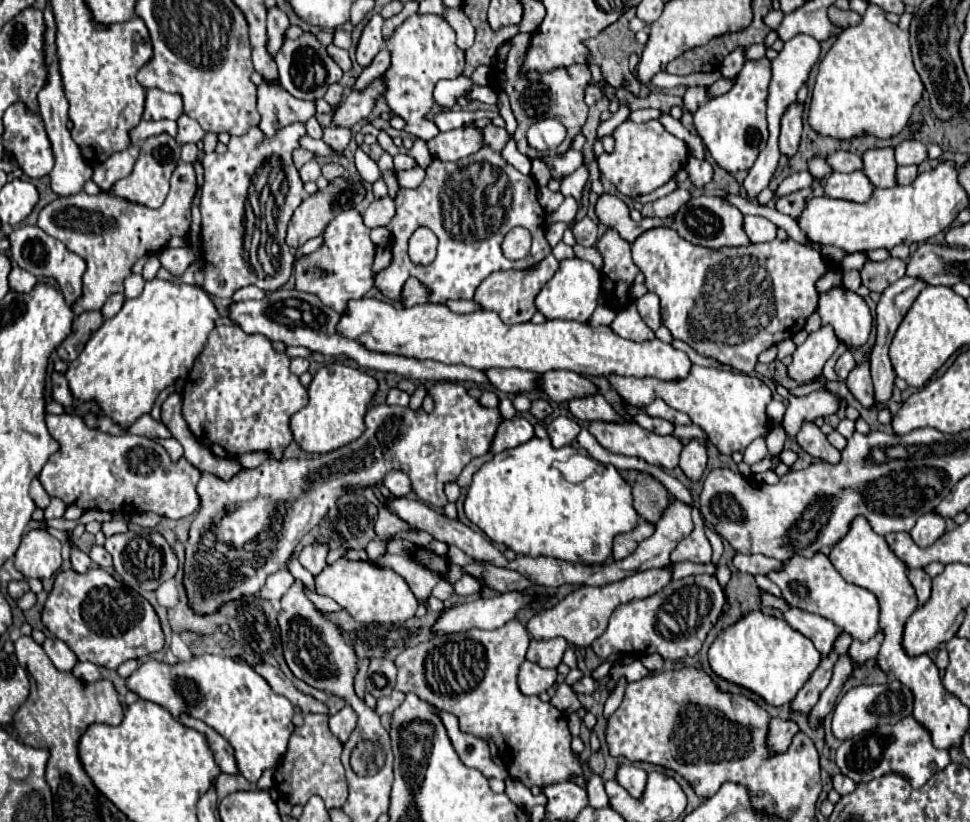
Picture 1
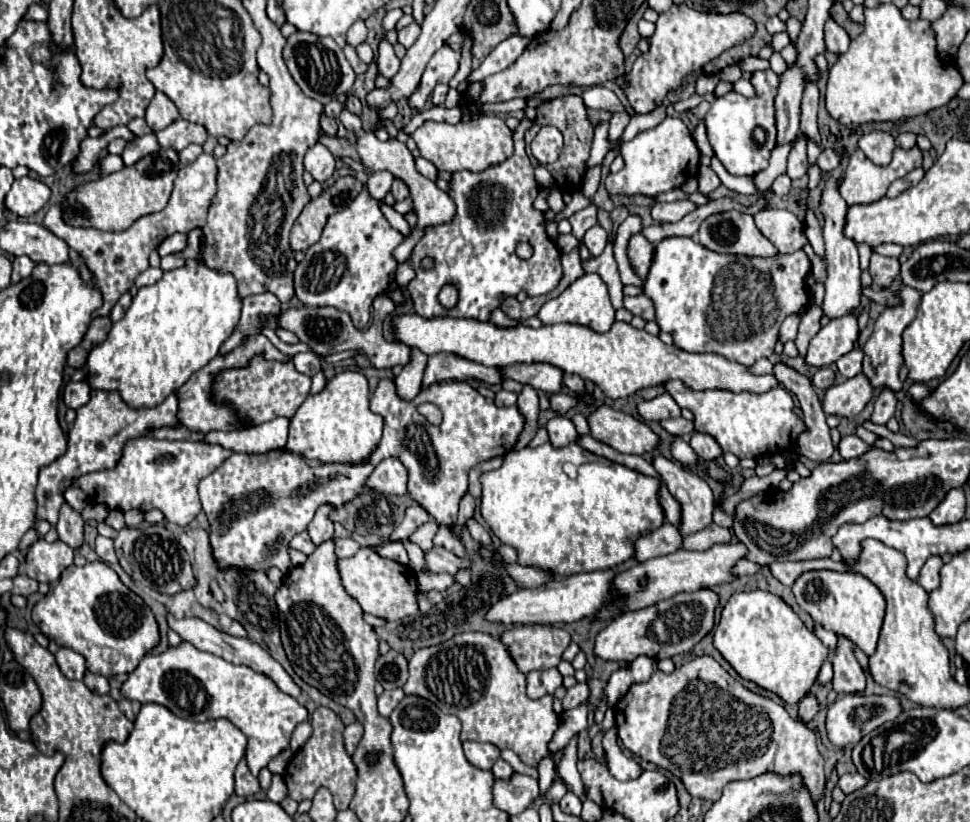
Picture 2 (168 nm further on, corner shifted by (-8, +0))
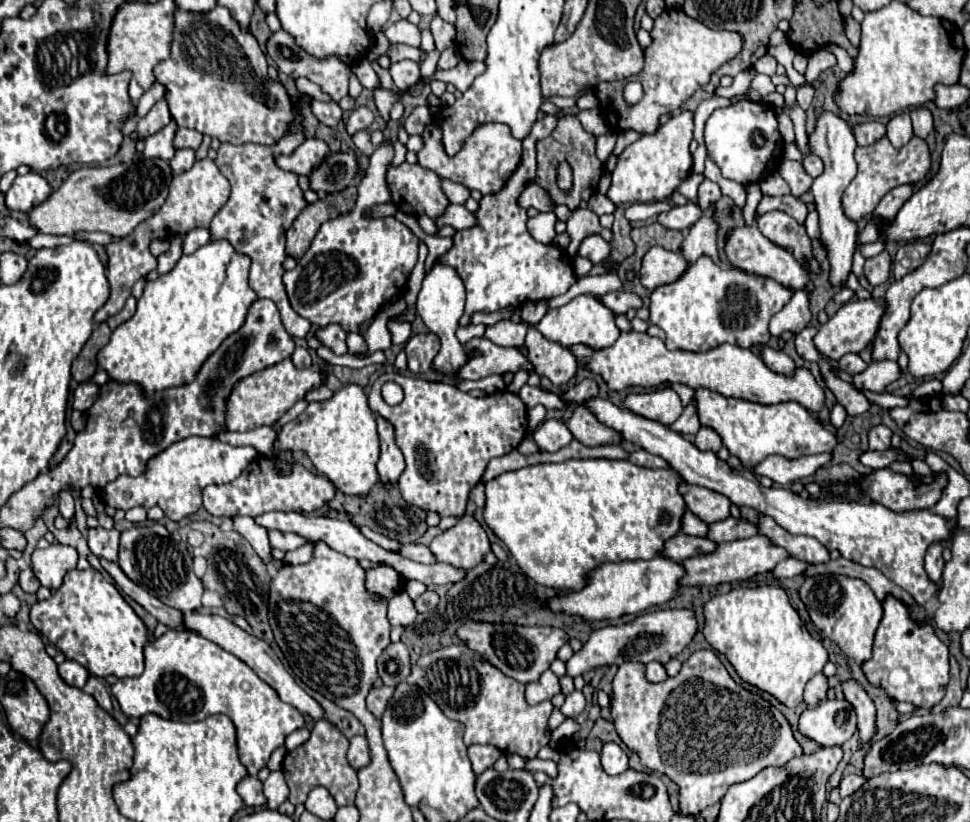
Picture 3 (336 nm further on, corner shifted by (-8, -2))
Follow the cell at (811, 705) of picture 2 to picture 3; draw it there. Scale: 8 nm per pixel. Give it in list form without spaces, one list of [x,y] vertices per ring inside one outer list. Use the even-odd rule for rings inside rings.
[[[816,673],[808,683],[806,683],[806,689],[804,689],[804,703],[814,707],[818,701],[826,699],[826,693],[828,693],[828,679],[824,673]]]

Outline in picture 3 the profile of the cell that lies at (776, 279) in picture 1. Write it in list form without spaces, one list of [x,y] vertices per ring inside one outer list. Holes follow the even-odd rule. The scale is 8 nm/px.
[[[700,257],[696,263],[690,263],[678,281],[662,285],[650,295],[650,323],[666,333],[668,349],[710,351],[722,343],[734,343],[738,347],[766,345],[770,341],[768,321],[790,297],[792,291],[772,279],[734,267],[720,267],[710,257]]]

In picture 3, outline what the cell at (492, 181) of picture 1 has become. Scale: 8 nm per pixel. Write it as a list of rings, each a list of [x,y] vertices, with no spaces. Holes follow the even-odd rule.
[[[546,115],[536,121],[530,135],[522,141],[524,153],[518,169],[512,173],[508,183],[502,187],[500,193],[484,195],[480,201],[480,209],[476,215],[478,225],[472,229],[458,231],[454,235],[454,247],[442,255],[440,259],[446,265],[452,265],[466,285],[466,311],[460,325],[470,323],[470,315],[480,313],[494,313],[506,307],[520,307],[526,301],[540,301],[552,299],[566,293],[578,277],[572,269],[572,259],[566,251],[544,245],[532,239],[526,229],[528,215],[522,207],[518,207],[518,195],[524,191],[528,183],[534,181],[536,175],[536,143],[546,139],[556,129],[558,117]]]

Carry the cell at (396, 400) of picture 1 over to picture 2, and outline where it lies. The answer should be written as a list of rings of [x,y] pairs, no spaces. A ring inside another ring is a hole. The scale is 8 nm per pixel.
[[[412,349],[412,361],[404,367],[404,371],[396,377],[396,387],[398,387],[398,395],[406,401],[414,399],[420,391],[420,383],[422,383],[422,373],[426,367],[426,355],[420,353],[418,349]]]

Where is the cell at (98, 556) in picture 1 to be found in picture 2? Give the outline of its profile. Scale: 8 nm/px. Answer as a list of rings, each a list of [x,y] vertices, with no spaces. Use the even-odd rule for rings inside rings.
[[[98,535],[96,537],[96,553],[108,565],[116,565],[118,563],[116,553],[114,553],[114,545],[112,545],[112,539],[106,539],[106,537]]]

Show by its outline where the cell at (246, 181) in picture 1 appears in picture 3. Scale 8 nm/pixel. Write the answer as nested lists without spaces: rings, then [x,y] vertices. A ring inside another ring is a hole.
[[[298,127],[268,149],[266,145],[252,145],[252,143],[246,143],[246,145],[222,143],[218,149],[216,165],[220,173],[230,181],[232,195],[210,223],[212,241],[226,239],[234,245],[238,253],[244,253],[252,259],[250,287],[256,291],[258,297],[266,297],[276,303],[282,315],[284,329],[296,339],[304,339],[310,333],[312,323],[300,317],[290,307],[286,289],[282,285],[282,275],[284,275],[282,263],[286,259],[284,233],[286,233],[286,227],[290,227],[298,217],[298,213],[306,207],[306,201],[302,197],[302,189],[298,187],[298,175],[278,169],[274,163],[274,157],[290,155],[302,141],[304,141],[304,131],[302,127]]]

